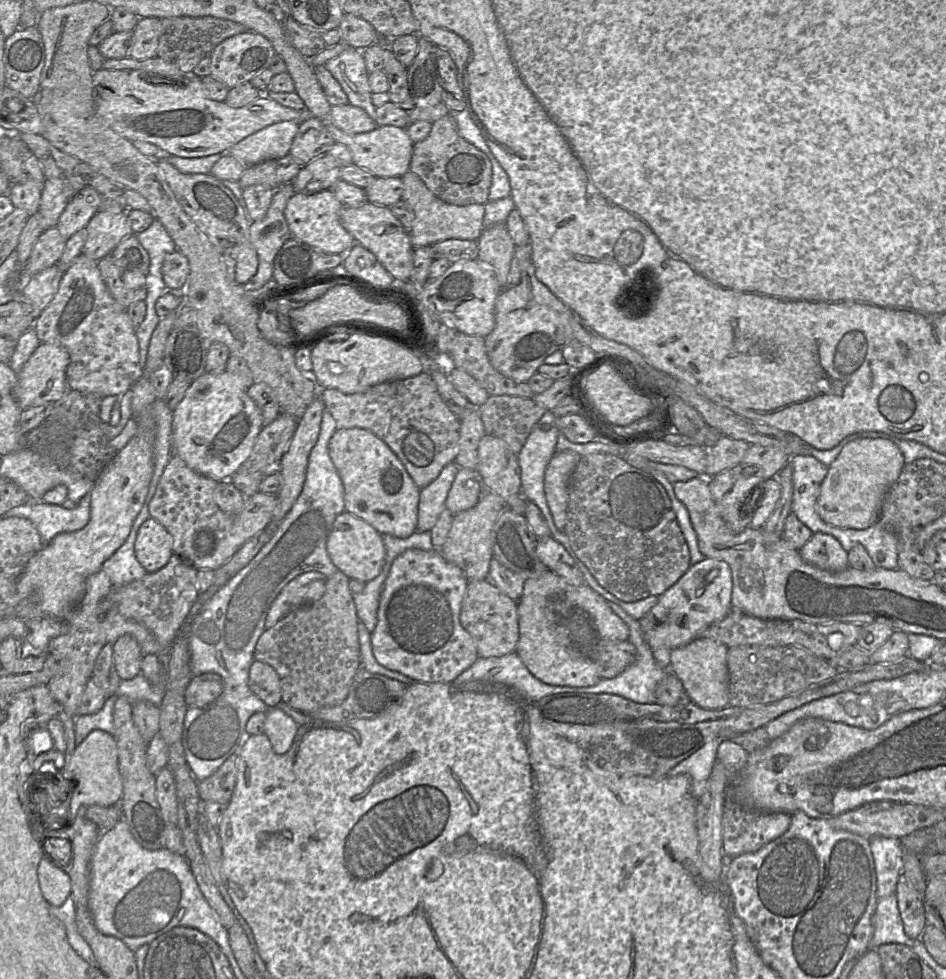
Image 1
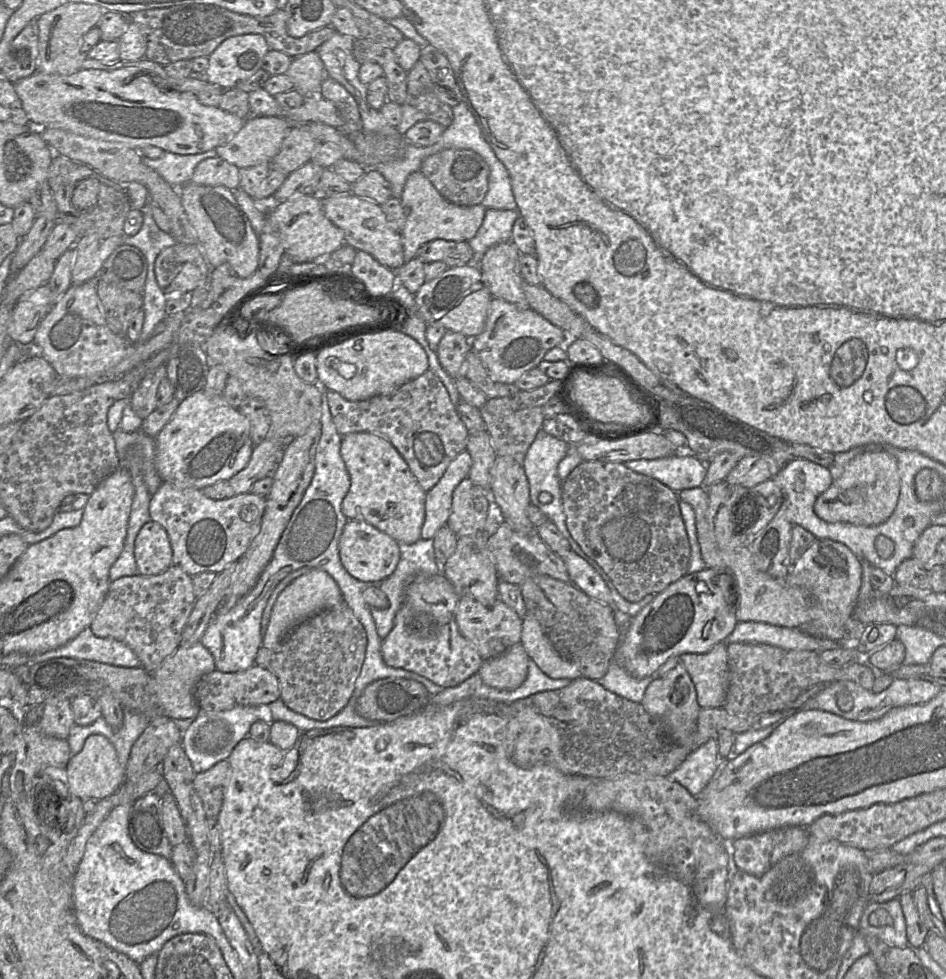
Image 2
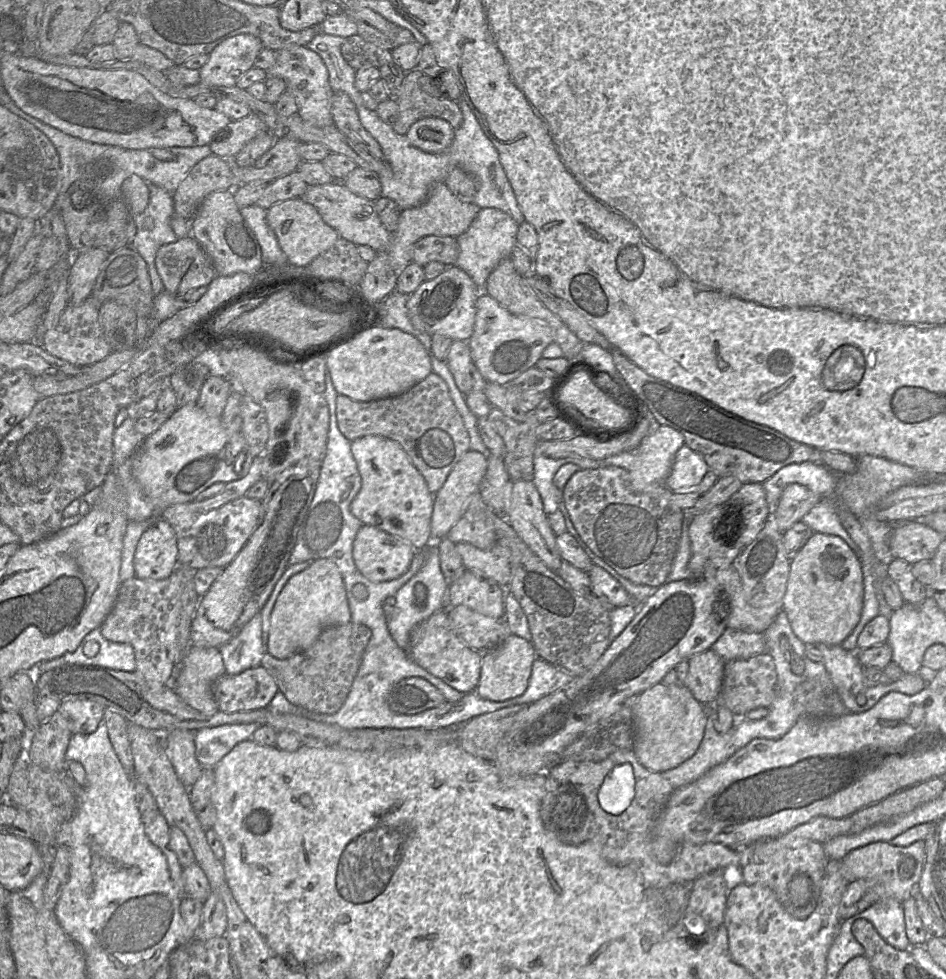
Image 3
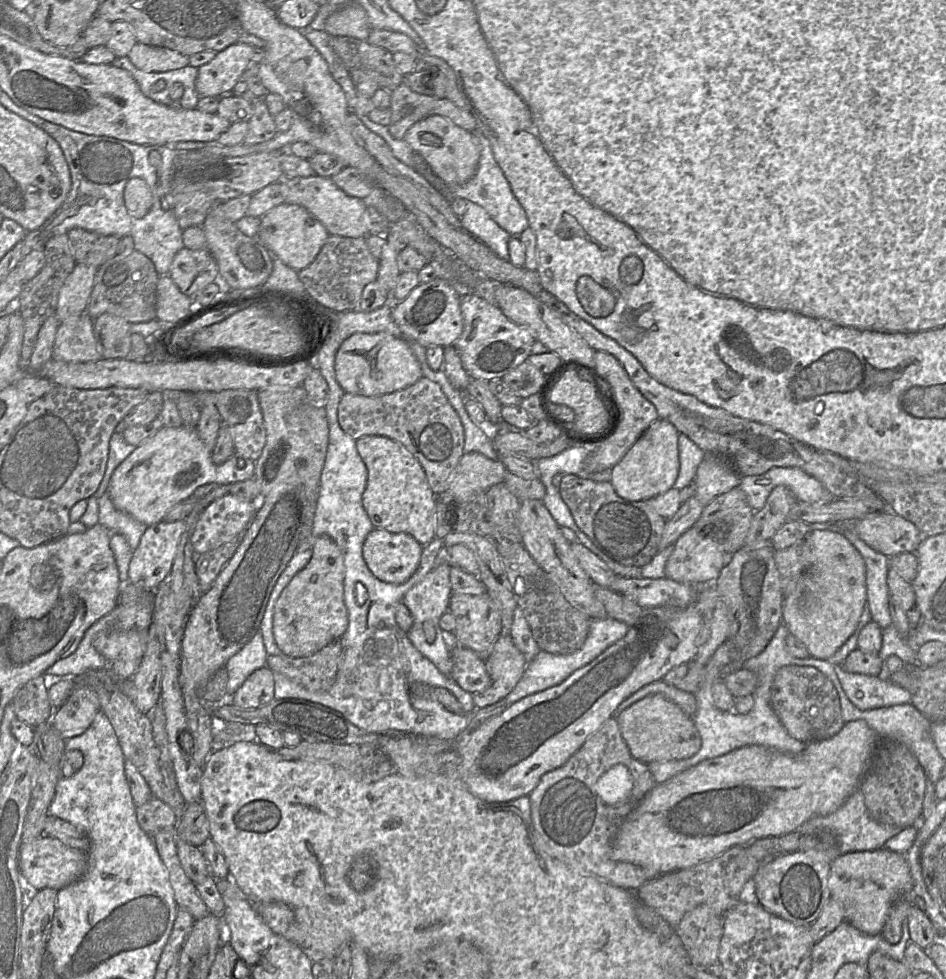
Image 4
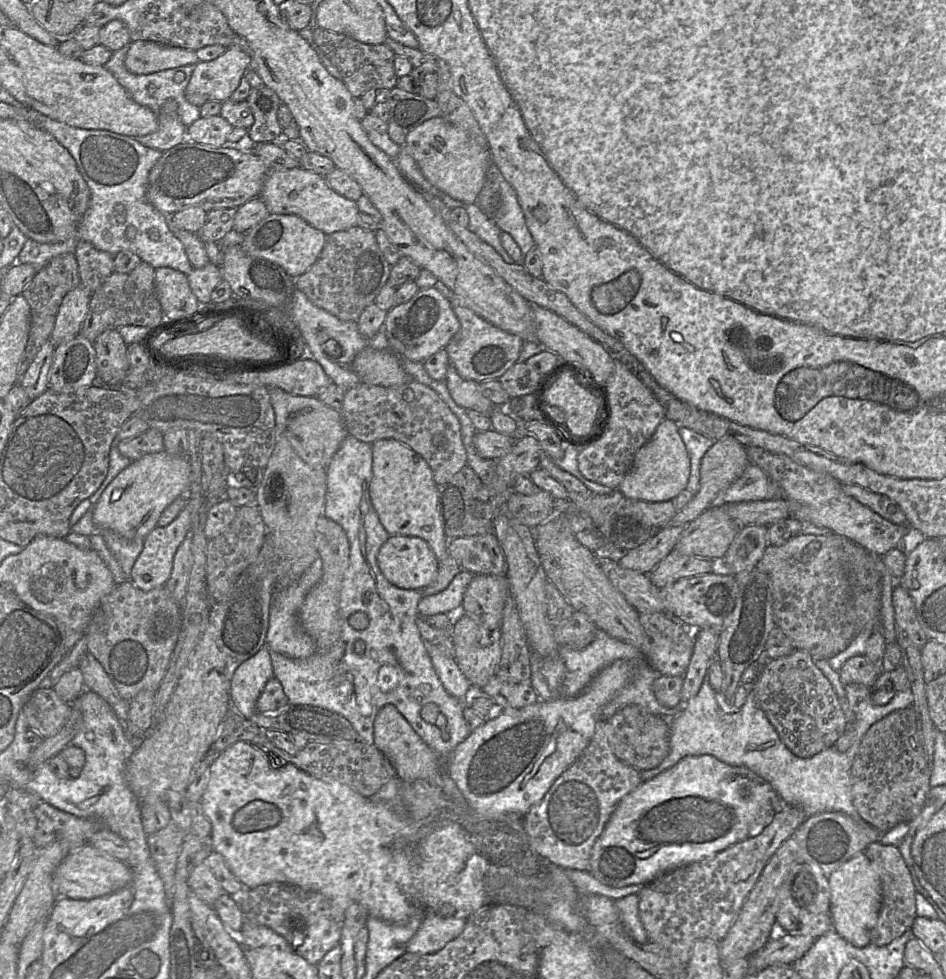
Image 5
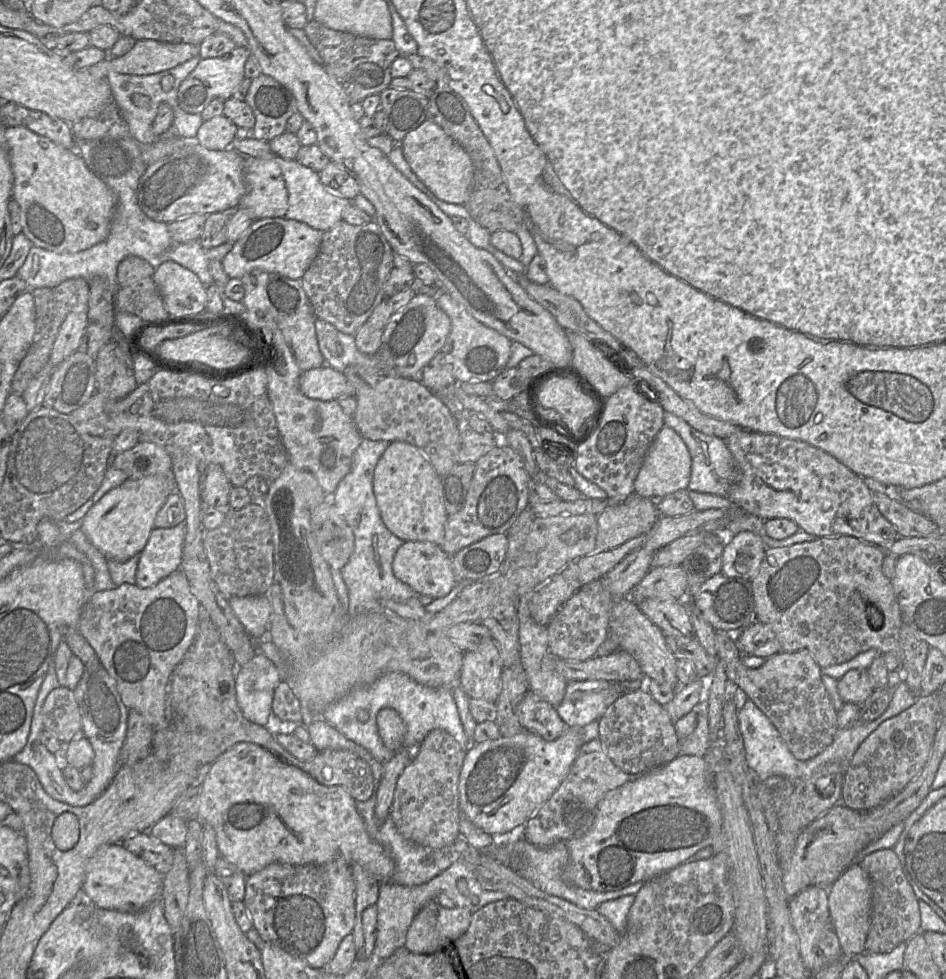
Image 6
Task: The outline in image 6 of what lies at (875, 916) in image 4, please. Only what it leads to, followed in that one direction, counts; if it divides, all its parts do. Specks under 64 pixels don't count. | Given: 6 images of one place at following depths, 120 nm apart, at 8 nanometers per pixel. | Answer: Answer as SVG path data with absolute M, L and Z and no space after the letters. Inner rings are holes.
M859 863L851 864L831 884L828 889L828 907L843 955L850 957L863 953L870 926L872 904L870 881Z

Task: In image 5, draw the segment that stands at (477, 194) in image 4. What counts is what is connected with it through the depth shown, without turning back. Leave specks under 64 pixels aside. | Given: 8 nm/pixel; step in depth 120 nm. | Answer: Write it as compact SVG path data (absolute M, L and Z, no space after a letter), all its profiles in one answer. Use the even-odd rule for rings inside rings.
M503 175L498 176L498 189L499 189L499 206L492 216L492 219L499 227L501 231L509 233L512 238L515 240L519 248L521 249L523 255L523 265L524 265L524 256L532 248L534 241L526 225L524 218L524 213L520 204L514 188L509 182L503 177Z

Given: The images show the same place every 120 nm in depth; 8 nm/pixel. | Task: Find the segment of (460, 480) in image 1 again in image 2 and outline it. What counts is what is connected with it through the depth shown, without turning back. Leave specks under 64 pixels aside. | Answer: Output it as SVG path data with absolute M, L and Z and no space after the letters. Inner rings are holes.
M464 478L453 491L448 526L457 536L483 531L492 502L487 490Z

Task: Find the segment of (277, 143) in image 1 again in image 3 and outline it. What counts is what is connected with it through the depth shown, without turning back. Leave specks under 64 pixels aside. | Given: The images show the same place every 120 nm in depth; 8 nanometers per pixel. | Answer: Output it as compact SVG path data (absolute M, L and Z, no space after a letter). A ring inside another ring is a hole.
M254 113L240 120L232 121L224 129L228 134L209 144L214 155L233 160L242 148L260 132L268 130L267 125Z

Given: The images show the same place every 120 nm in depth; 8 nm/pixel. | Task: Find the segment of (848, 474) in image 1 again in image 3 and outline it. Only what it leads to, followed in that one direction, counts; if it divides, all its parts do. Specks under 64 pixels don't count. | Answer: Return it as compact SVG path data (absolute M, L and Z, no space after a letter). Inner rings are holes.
M788 484L782 491L776 510L766 520L773 520L777 529L783 533L821 500L803 485Z

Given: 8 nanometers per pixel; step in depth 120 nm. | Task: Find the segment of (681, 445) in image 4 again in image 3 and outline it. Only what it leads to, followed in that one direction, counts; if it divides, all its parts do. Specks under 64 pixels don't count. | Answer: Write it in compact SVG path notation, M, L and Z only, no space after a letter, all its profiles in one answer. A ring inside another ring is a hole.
M684 444L676 452L671 472L664 485L671 491L688 490L698 485L708 471L703 457Z

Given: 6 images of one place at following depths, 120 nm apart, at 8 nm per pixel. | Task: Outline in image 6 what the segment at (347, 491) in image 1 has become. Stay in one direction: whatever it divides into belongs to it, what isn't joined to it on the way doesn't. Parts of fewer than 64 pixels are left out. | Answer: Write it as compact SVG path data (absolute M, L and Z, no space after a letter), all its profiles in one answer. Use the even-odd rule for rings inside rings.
M390 442L373 472L373 493L384 526L404 541L424 541L441 547L445 513L440 476L428 458L408 442Z

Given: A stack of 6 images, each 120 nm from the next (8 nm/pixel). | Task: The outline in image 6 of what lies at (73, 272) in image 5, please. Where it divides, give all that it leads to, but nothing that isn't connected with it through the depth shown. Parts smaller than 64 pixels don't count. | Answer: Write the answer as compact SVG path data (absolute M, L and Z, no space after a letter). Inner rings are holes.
M72 278L55 287L36 288L28 291L31 291L35 303L35 334L25 357L14 374L11 384L11 393L21 396L28 383L49 362L54 341L66 316L73 311L85 311L88 314L90 295L89 281L85 278Z

